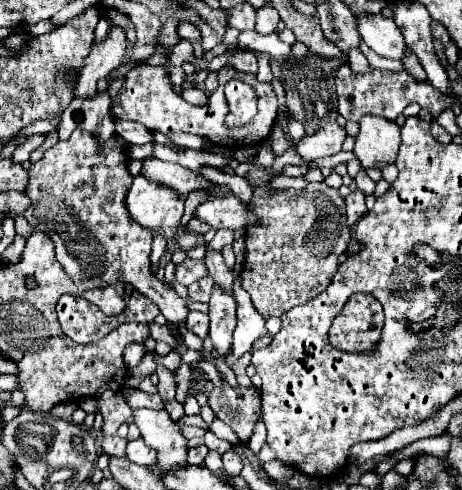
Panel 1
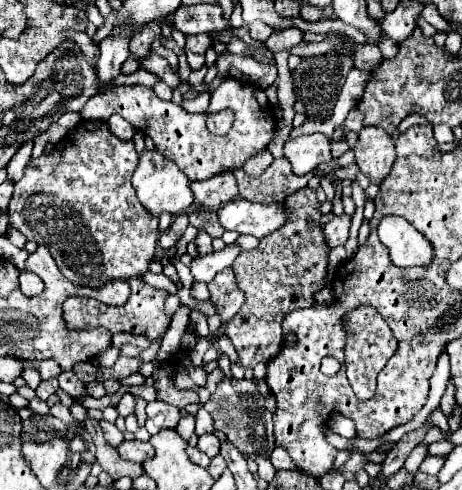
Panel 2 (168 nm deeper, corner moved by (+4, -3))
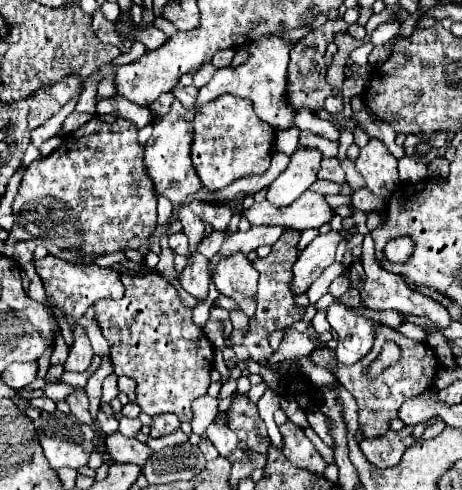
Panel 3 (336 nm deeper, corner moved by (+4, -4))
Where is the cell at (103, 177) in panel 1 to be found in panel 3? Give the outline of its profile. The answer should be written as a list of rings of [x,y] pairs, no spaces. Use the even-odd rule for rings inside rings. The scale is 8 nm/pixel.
[[[96,118],[79,128],[73,133],[68,133],[60,147],[56,151],[52,151],[48,157],[44,159],[38,159],[38,161],[32,161],[28,167],[26,167],[26,173],[22,177],[22,183],[18,187],[18,193],[16,193],[16,199],[12,203],[12,209],[14,209],[14,225],[12,229],[8,231],[8,239],[4,241],[4,255],[12,257],[14,255],[14,249],[20,241],[28,241],[28,239],[38,239],[42,243],[46,243],[46,249],[50,255],[54,257],[60,257],[68,263],[82,263],[82,265],[92,265],[96,261],[96,257],[100,255],[108,255],[108,253],[114,253],[114,251],[128,251],[128,249],[146,249],[146,245],[150,245],[152,241],[152,235],[156,231],[156,195],[154,195],[154,187],[152,187],[152,181],[146,177],[144,173],[144,165],[142,165],[142,159],[144,159],[144,147],[138,143],[138,129],[130,121],[117,118],[117,120],[110,124],[103,122]]]

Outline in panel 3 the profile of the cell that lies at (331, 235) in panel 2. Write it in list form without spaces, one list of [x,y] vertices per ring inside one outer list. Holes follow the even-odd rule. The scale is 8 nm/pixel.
[[[328,231],[326,235],[318,235],[312,243],[308,243],[296,265],[294,265],[294,281],[292,281],[292,291],[304,293],[314,279],[322,275],[322,271],[334,263],[334,253],[340,243],[342,235],[338,231]]]

